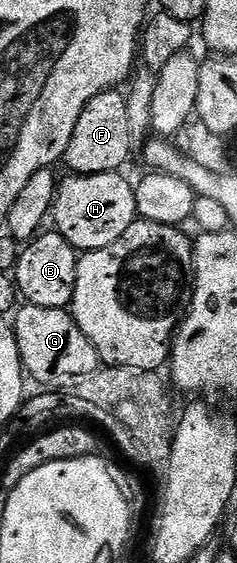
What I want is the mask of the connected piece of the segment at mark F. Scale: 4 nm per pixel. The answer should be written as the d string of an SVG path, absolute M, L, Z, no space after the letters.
M109 89L95 95L95 99L83 107L83 115L79 115L79 123L75 123L75 135L71 135L71 143L63 158L63 165L69 168L70 174L99 175L124 170L129 156L135 153L131 147L131 122L127 119L125 98L124 92Z

